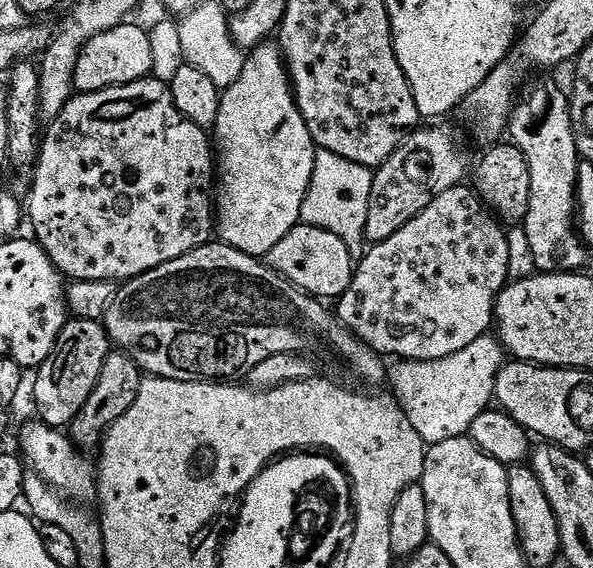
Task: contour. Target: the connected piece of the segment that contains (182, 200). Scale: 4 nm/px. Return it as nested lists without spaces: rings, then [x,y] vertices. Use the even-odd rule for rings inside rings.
[[[146,77],[134,83],[124,83],[121,87],[108,87],[102,91],[87,91],[74,94],[67,105],[49,124],[49,132],[44,132],[39,143],[39,154],[33,175],[33,188],[27,199],[27,219],[33,222],[32,234],[40,243],[50,262],[69,281],[90,283],[91,281],[132,281],[139,275],[154,271],[167,261],[175,261],[197,247],[210,242],[215,235],[215,147],[211,135],[204,127],[199,127],[182,119],[173,106],[173,97],[166,84]]]

